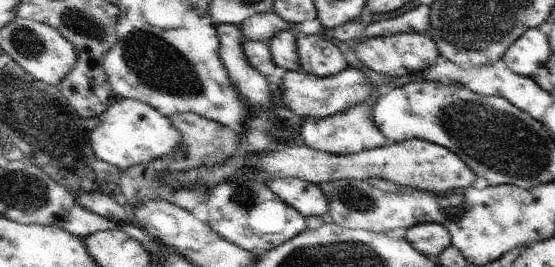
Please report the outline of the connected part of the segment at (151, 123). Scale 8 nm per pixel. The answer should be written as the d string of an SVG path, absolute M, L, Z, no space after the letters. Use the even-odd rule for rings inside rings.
M120 98L119 103L111 105L98 119L97 129L90 132L92 150L96 157L122 171L173 153L181 143L181 131L171 123L170 117L161 115L151 105L131 98Z

